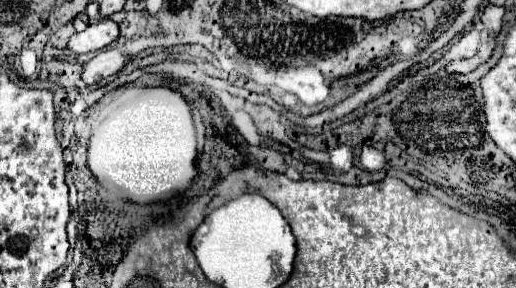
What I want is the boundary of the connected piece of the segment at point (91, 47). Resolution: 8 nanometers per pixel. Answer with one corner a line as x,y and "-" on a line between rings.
103,20
101,24
89,24
83,32
69,38
67,48
75,54
87,54
107,48
119,36
119,26
113,20

